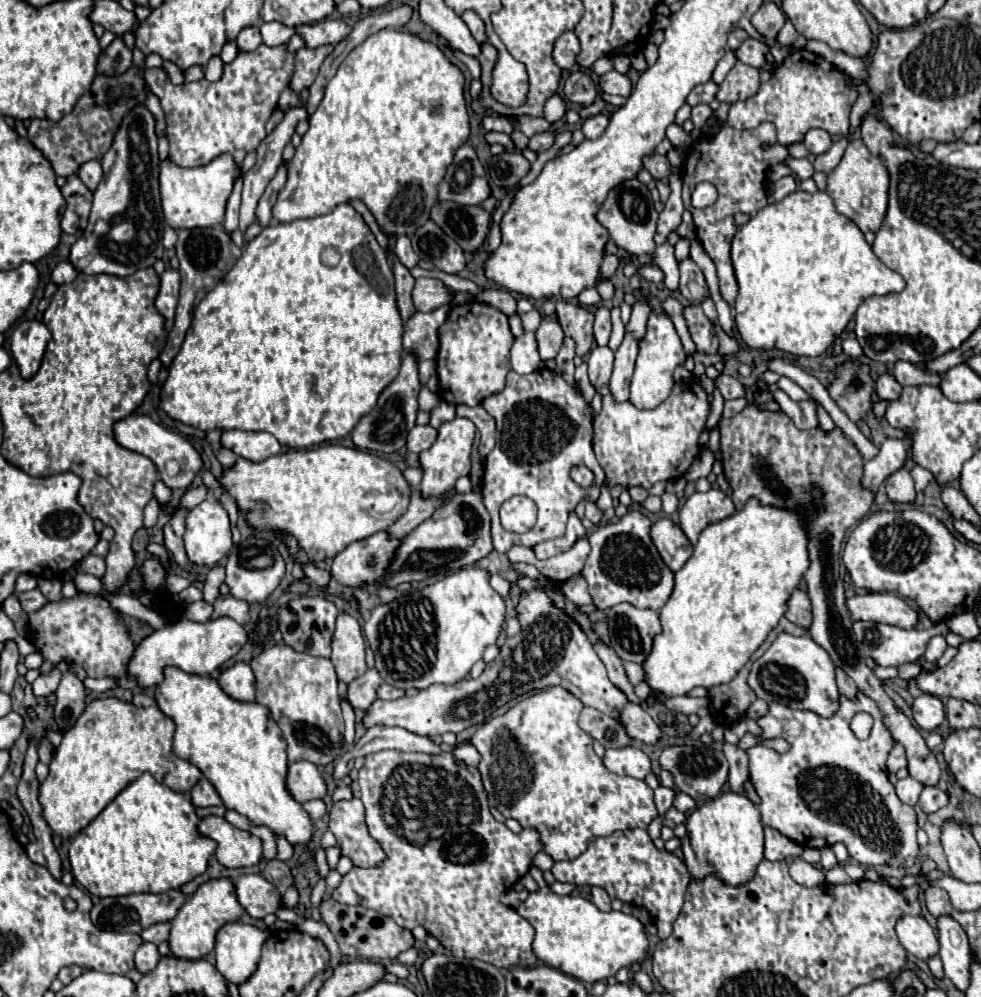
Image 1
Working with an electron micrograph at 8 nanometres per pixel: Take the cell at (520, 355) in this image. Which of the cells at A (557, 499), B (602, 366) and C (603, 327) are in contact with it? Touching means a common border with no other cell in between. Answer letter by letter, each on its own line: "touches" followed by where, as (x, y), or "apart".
A: touches (524, 374)
B: apart
C: apart

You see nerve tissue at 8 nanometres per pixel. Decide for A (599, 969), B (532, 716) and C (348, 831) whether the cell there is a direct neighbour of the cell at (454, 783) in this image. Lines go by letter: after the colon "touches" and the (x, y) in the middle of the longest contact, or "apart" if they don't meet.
A: touches (533, 936)
B: touches (483, 786)
C: touches (372, 838)

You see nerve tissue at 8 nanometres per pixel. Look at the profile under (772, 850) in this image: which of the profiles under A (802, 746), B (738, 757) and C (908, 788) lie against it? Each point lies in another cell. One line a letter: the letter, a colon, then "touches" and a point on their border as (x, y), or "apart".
A: touches (785, 835)
B: apart
C: apart

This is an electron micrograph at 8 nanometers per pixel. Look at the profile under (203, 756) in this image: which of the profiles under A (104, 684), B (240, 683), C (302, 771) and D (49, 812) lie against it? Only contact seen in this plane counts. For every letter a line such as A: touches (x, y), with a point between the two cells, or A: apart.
A: apart
B: touches (229, 695)
C: touches (287, 786)
D: touches (172, 742)

